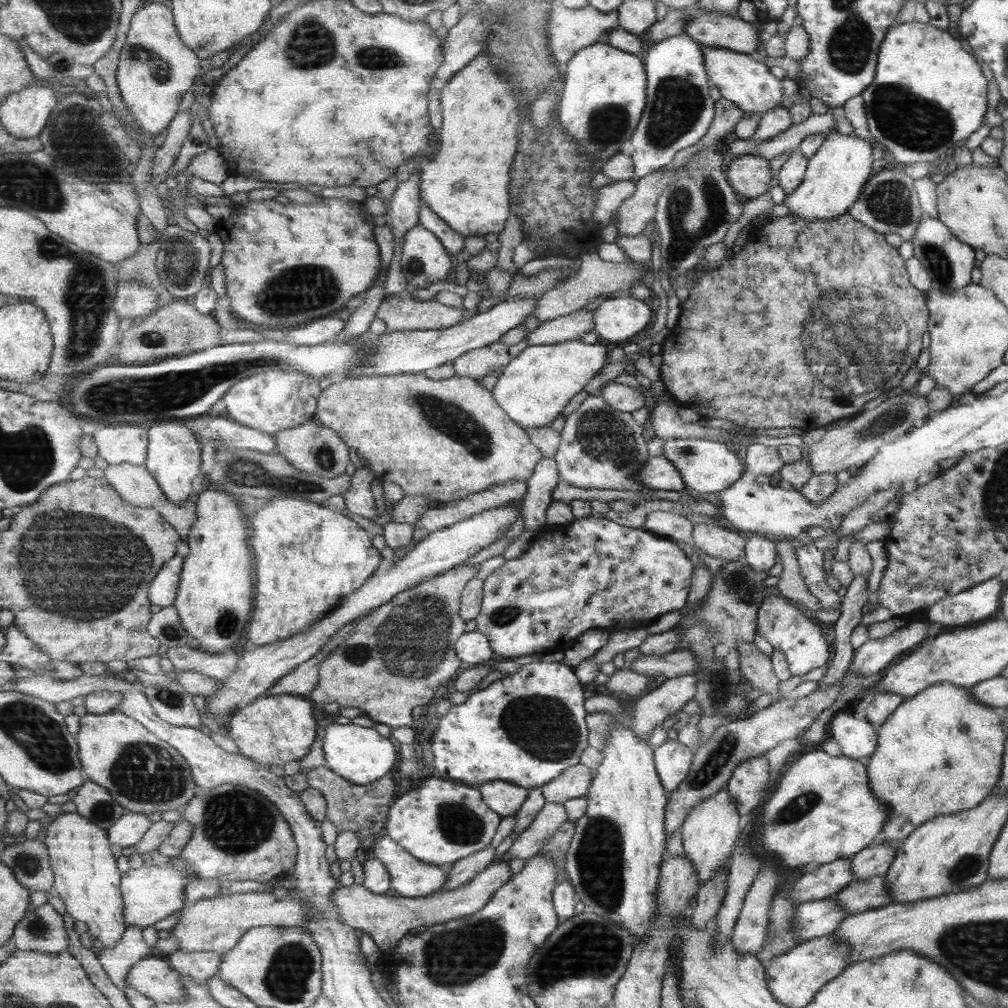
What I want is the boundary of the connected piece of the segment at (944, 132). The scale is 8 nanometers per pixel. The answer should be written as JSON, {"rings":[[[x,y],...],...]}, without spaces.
{"rings":[[[923,22],[895,23],[877,59],[874,80],[861,95],[870,134],[894,155],[893,163],[941,161],[984,124],[986,77],[976,58],[947,30]]]}

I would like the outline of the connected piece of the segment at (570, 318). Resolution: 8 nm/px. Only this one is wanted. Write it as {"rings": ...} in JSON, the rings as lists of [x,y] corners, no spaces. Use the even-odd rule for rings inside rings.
{"rings":[[[585,310],[543,322],[538,330],[529,334],[530,345],[560,344],[570,340],[582,340],[588,332],[594,332],[596,310]]]}

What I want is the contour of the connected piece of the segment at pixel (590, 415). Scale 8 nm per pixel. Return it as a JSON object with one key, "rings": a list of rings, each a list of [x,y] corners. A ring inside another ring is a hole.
{"rings":[[[590,395],[584,405],[566,418],[562,446],[555,456],[564,481],[580,488],[652,492],[638,474],[649,463],[649,436],[630,412],[613,408],[601,395]]]}

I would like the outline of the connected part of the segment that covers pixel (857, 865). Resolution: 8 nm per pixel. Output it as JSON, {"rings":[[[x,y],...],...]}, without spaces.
{"rings":[[[879,839],[874,844],[862,849],[858,854],[854,854],[850,858],[852,865],[852,873],[855,880],[867,880],[870,877],[885,875],[888,868],[894,860],[896,849],[890,848],[890,843],[882,843]]]}

